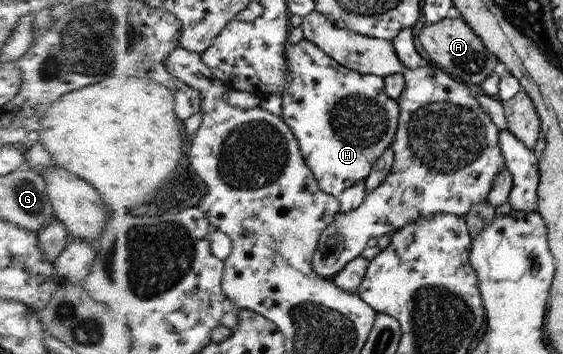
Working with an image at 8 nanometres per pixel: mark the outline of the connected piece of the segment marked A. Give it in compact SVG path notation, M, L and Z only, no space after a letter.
M444 18L434 24L426 24L418 34L418 40L435 66L445 68L461 83L481 84L494 72L499 59L479 35L461 18Z

